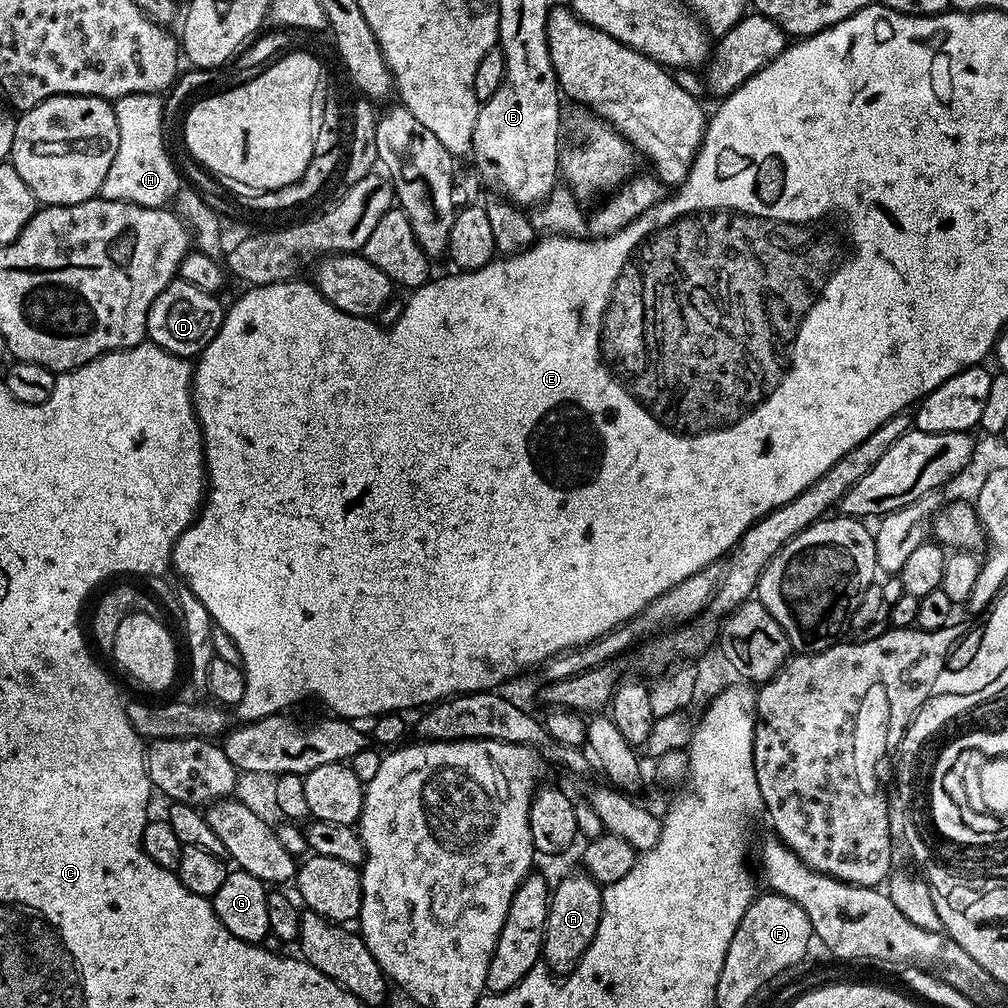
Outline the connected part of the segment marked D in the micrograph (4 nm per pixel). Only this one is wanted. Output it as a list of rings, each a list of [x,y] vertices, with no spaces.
[[[173,280],[150,306],[147,339],[175,356],[199,357],[200,351],[210,346],[224,321],[225,309],[222,304],[220,308],[216,299],[213,293],[199,289],[188,281]]]

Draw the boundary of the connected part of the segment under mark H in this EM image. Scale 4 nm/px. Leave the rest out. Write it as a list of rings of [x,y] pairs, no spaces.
[[[157,93],[126,95],[115,101],[115,120],[118,122],[118,152],[107,171],[99,195],[110,201],[128,201],[144,208],[160,208],[171,203],[180,192],[180,176],[170,161],[162,130],[162,102]]]

